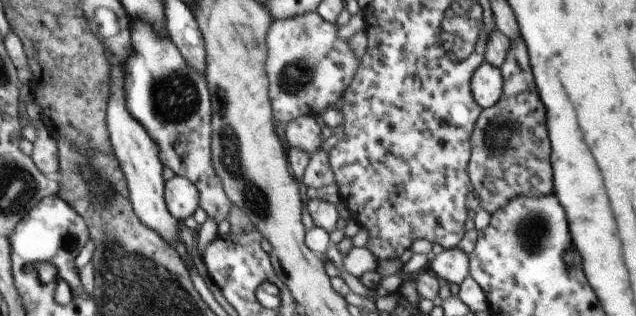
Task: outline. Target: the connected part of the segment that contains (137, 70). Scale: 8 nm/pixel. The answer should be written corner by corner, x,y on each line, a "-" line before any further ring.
131,20
131,44
133,52
123,64
125,69
125,98
128,111
142,124
148,135
159,147
159,158
176,176
188,178
199,191
199,207
206,211
217,225
227,219
233,203
226,195
211,158
212,102
207,79
187,63
180,50
168,35
158,34
150,24
142,20

